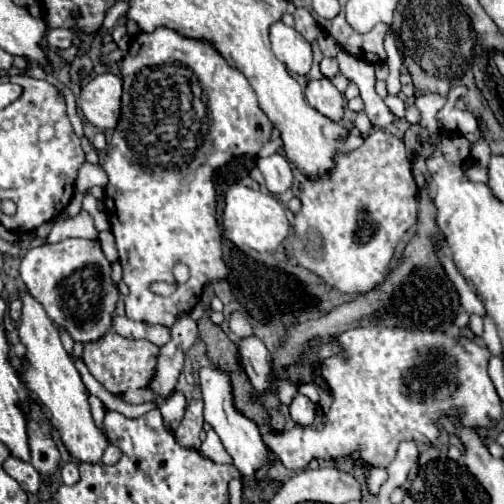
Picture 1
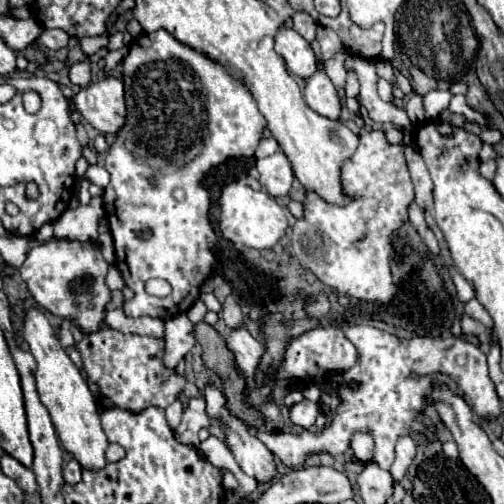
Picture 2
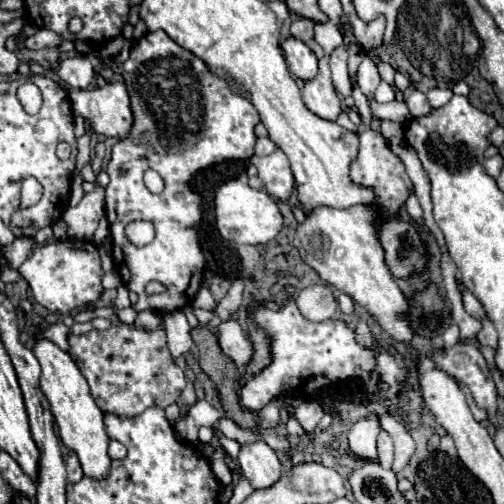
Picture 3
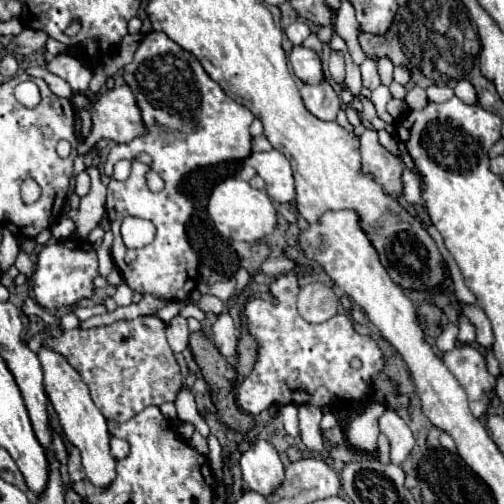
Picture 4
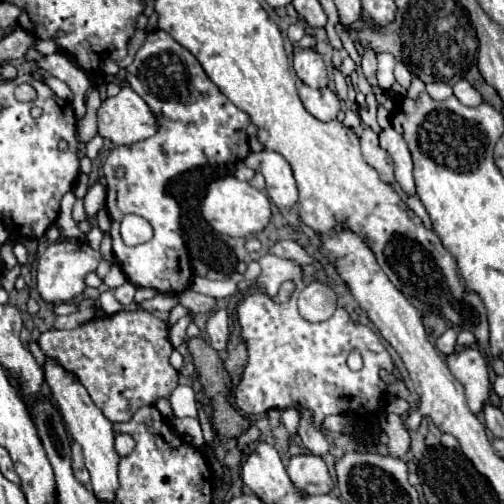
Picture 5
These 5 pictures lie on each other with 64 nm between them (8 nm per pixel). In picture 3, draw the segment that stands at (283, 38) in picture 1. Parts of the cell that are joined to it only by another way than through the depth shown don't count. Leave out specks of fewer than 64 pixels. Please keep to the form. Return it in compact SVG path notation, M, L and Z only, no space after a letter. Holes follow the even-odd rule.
M288 36L286 40L280 42L280 48L284 52L284 58L288 56L286 64L294 76L298 76L300 80L312 80L316 76L318 60L302 40Z

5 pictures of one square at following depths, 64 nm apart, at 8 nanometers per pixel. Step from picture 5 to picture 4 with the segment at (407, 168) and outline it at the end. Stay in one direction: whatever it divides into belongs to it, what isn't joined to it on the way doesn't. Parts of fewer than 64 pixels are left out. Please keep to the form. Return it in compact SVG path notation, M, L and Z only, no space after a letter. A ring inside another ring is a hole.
M404 170L404 198L410 206L416 206L422 202L422 196L420 196L420 184L416 180L416 176L410 172L410 170Z

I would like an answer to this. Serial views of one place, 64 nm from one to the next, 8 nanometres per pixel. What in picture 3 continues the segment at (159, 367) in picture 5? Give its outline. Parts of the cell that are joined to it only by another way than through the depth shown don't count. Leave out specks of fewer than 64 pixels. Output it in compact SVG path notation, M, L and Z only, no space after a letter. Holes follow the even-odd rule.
M128 324L110 326L108 330L90 330L84 336L68 334L70 356L88 380L90 392L102 412L136 416L150 406L166 408L174 404L186 386L184 372L174 364L162 328L144 332Z

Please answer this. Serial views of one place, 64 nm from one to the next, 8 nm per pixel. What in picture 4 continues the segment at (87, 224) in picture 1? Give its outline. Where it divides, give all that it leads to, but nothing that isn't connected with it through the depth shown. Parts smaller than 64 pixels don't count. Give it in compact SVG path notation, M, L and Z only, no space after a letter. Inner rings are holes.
M97 167L86 170L91 179L90 192L80 200L78 208L70 208L68 218L76 224L74 234L80 238L88 238L88 234L100 224L104 216L106 204L106 186L100 182L100 172Z

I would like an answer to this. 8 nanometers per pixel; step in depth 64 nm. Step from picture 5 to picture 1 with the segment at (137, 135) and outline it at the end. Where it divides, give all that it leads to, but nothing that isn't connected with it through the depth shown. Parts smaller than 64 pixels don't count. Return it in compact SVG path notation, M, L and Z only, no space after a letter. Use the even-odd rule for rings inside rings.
M110 72L94 76L82 86L78 106L90 124L100 130L114 128L120 118L122 80Z

